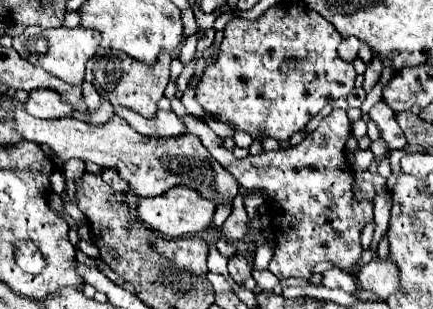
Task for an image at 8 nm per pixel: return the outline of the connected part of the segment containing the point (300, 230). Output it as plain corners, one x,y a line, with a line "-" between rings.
331,112
319,124
319,128
307,136
301,144
285,150
263,152
261,156
247,156
237,160
231,150
221,148
221,138
195,116
183,116
183,122
191,134
195,134
203,146
219,160
239,184
247,190
259,190
269,196
271,206
271,232
275,236
275,254
269,270
281,278
305,278
313,276
313,266
321,260
331,260
339,268
347,270
361,258
361,230
373,222
373,202
355,200
353,174
345,158
345,142
351,132
347,112

